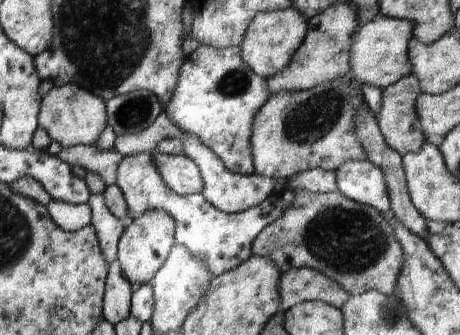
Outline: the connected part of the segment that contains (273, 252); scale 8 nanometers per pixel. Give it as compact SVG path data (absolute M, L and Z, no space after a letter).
M338 190L334 193L300 191L293 194L292 207L286 209L255 240L254 255L274 261L274 265L282 272L301 267L316 269L332 281L338 282L350 296L360 295L368 290L376 290L387 296L394 293L402 264L405 263L405 253L401 242L394 235L394 229L390 227L387 215L374 209L374 206L351 200Z

